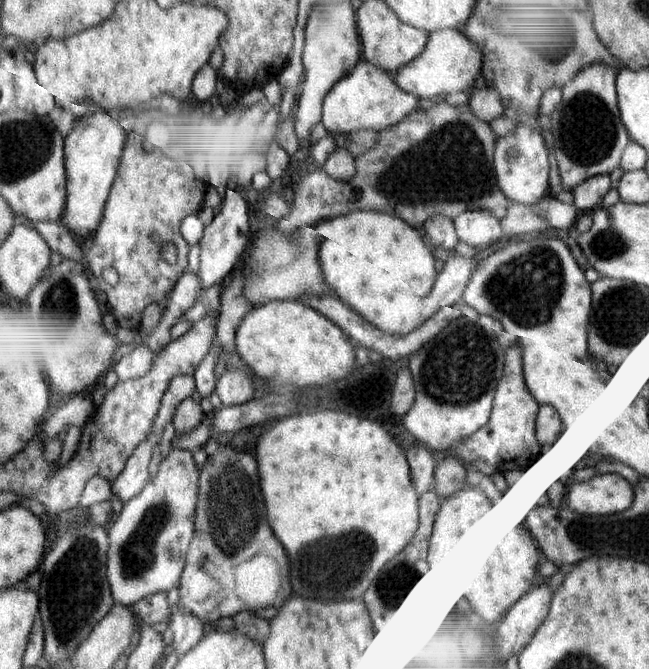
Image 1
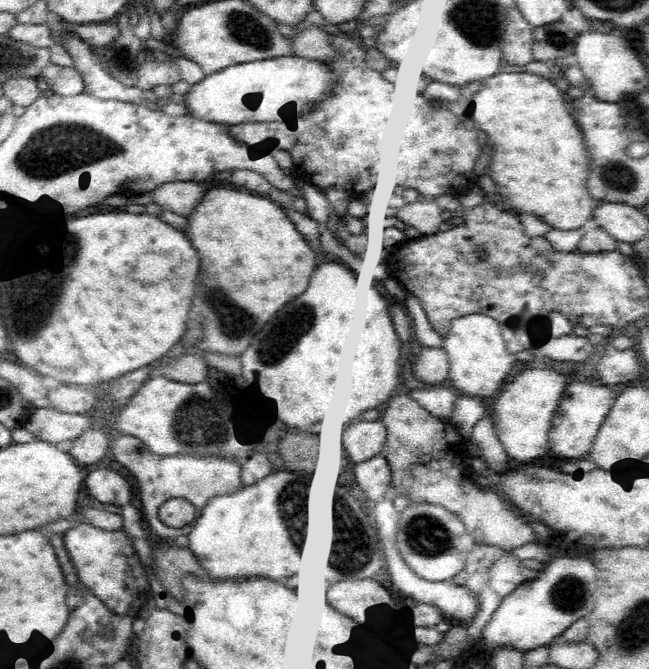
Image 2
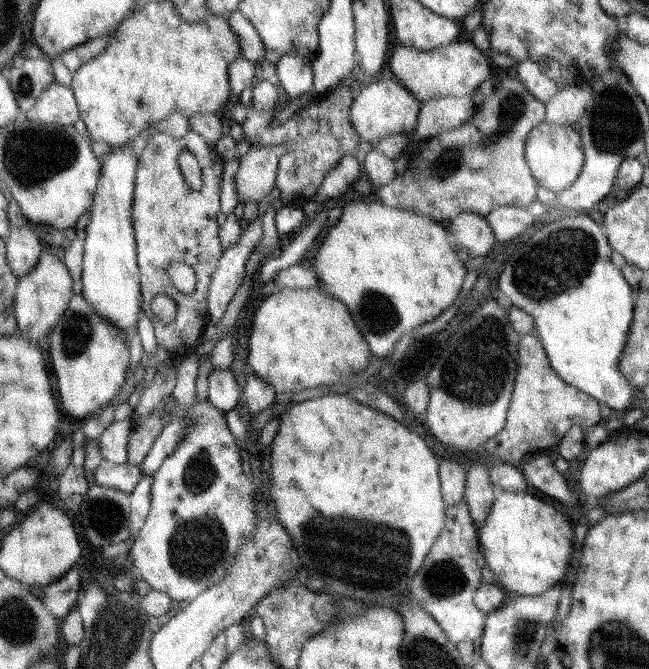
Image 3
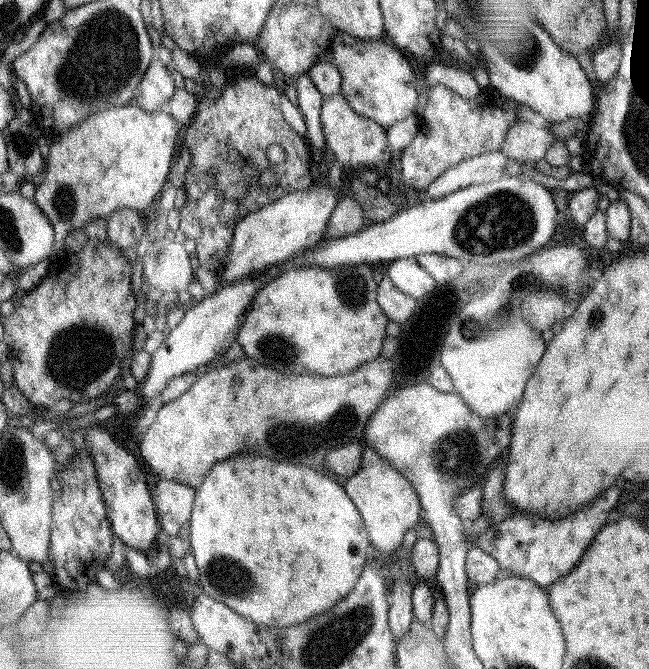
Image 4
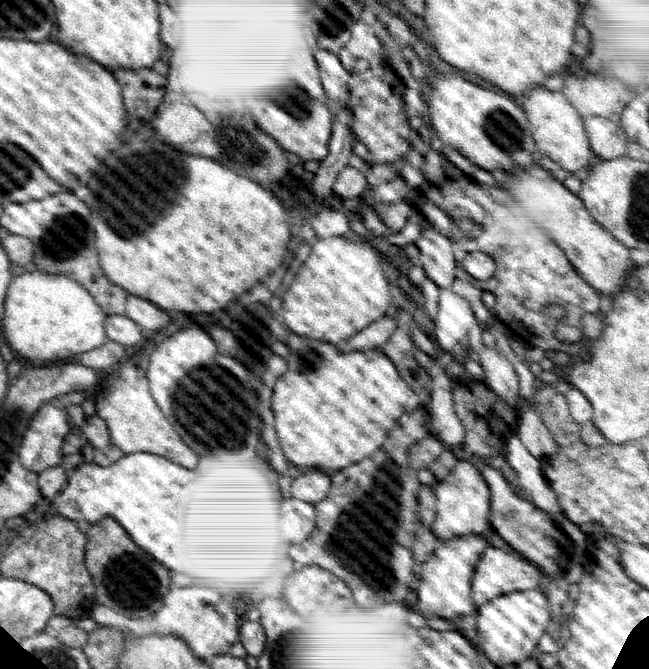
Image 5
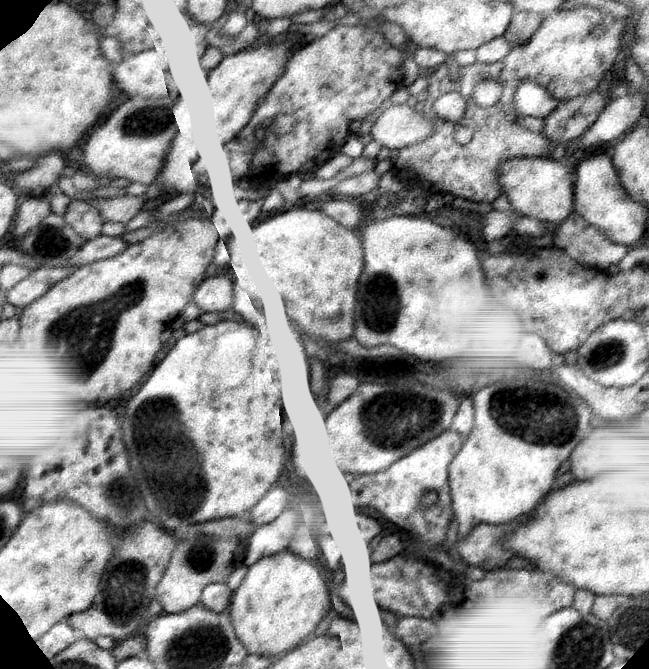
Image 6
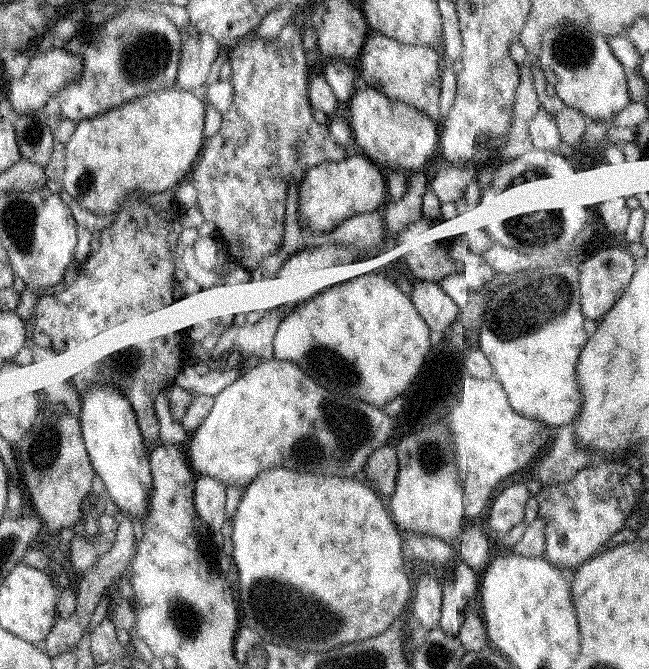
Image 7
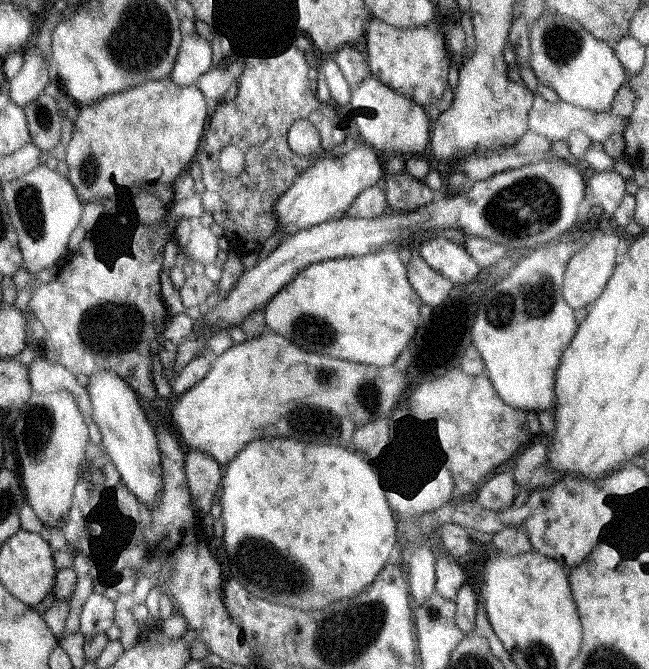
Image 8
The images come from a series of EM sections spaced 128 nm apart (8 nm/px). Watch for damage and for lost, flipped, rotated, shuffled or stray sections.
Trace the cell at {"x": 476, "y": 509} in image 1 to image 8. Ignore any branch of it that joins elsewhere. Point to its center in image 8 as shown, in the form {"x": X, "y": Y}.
{"x": 528, "y": 599}

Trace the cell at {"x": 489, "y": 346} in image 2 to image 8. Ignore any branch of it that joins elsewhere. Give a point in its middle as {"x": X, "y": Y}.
{"x": 326, "y": 193}

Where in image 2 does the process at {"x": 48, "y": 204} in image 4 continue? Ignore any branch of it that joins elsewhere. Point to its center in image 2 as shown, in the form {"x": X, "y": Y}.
{"x": 537, "y": 161}

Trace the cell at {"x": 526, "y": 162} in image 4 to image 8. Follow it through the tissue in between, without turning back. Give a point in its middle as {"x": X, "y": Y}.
{"x": 557, "y": 121}

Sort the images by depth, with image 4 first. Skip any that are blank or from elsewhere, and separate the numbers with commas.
4, 8, 7, 2, 6, 3, 5, 1

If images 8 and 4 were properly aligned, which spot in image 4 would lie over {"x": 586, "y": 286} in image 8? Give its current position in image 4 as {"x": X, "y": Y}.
{"x": 555, "y": 298}

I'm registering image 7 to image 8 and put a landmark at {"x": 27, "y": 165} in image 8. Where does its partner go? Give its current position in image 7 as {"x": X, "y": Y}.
{"x": 29, "y": 190}

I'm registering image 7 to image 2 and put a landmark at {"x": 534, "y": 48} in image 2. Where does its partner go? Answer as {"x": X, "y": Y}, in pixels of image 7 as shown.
{"x": 34, "y": 149}

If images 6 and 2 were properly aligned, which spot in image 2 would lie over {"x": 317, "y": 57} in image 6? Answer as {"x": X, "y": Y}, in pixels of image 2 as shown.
{"x": 421, "y": 121}

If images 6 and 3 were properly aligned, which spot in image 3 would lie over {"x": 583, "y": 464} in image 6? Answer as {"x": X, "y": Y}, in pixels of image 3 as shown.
{"x": 624, "y": 251}

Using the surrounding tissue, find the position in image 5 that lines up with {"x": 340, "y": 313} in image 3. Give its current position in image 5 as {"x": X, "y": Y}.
{"x": 334, "y": 327}

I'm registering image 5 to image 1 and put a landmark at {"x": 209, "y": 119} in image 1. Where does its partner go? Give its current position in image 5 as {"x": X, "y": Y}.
{"x": 547, "y": 386}

